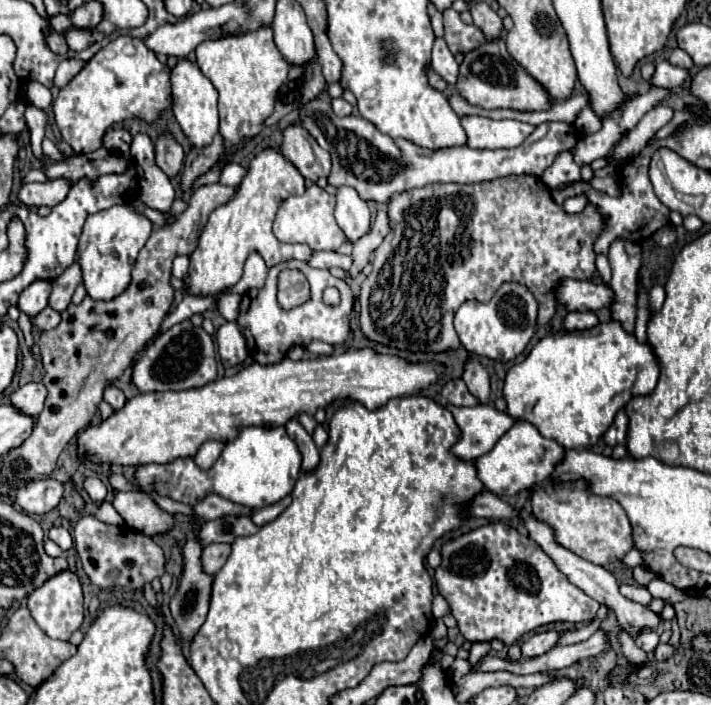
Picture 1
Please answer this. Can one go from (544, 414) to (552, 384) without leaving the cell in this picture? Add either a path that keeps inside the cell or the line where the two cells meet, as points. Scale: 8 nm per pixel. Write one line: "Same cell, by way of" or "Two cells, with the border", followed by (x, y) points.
Same cell, by way of (547, 399)

